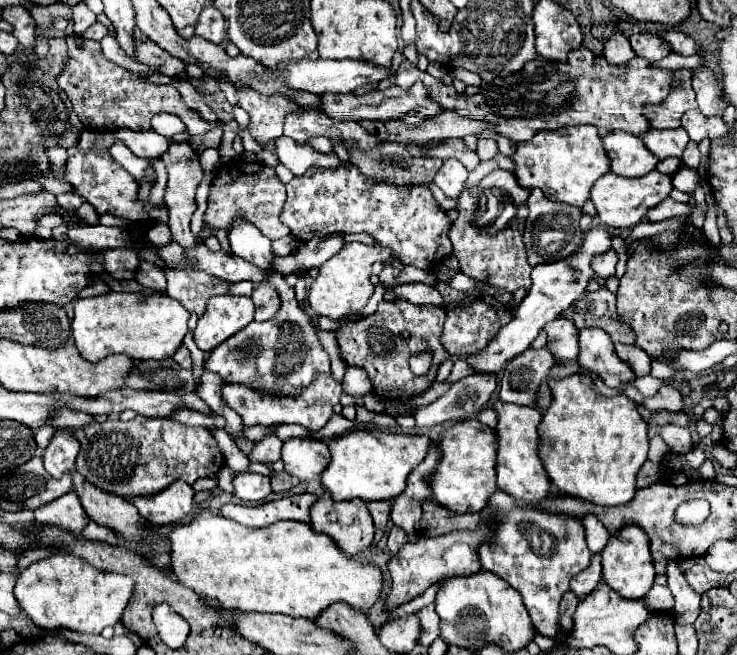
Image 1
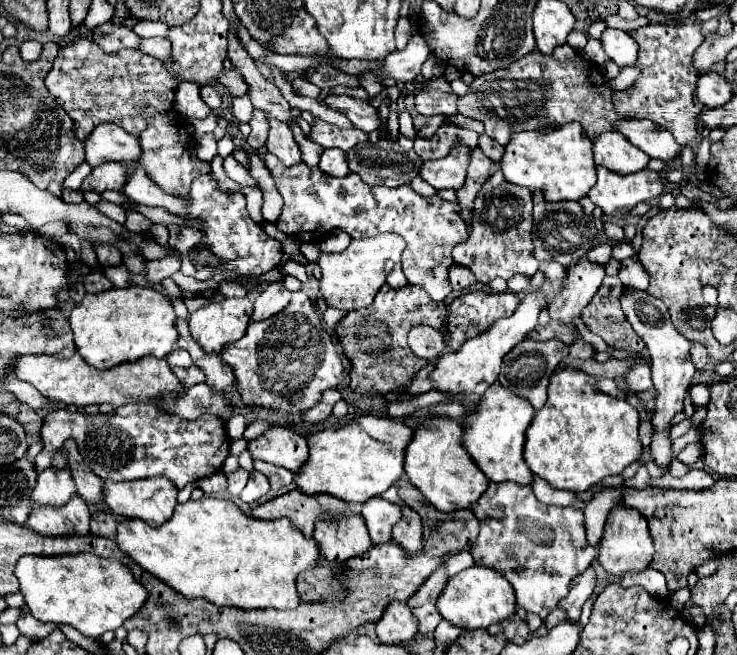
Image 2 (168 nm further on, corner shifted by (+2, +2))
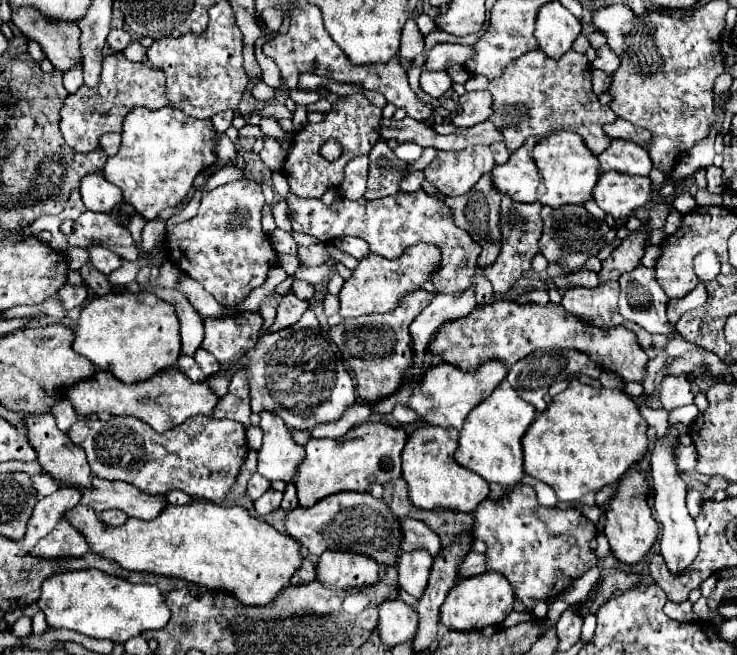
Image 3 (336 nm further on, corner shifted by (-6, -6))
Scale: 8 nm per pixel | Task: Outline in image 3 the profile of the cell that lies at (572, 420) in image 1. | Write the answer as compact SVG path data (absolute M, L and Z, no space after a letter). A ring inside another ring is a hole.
M572 379L570 385L554 397L548 409L536 417L532 427L528 427L522 439L524 471L526 475L550 485L556 491L558 501L576 501L586 493L596 493L602 487L616 483L630 467L644 459L648 451L646 429L648 423L640 415L638 405L628 399L622 389L594 389L578 379Z

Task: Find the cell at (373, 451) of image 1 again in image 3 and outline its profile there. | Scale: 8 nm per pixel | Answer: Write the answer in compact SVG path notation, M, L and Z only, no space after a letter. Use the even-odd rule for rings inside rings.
M362 423L340 439L310 439L306 443L306 459L294 475L298 503L312 507L320 499L342 491L370 491L374 483L386 485L402 477L400 455L408 435L402 427L386 423Z

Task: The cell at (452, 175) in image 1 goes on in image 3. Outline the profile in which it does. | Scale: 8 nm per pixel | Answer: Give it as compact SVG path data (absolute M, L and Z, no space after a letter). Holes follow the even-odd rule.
M476 145L464 151L438 151L434 161L424 169L424 175L440 193L454 197L468 193L492 167L492 151L484 145Z

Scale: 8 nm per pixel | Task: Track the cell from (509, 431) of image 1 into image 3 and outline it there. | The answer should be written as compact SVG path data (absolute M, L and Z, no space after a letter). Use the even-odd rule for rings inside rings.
M508 381L502 385L478 407L468 413L464 427L460 431L460 441L456 449L456 461L478 473L488 483L498 483L502 487L514 487L522 481L524 473L524 453L522 437L536 419L536 409L530 403L524 403Z

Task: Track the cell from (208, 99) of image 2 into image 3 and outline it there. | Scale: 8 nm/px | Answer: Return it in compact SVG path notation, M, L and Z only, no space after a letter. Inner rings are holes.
M226 110L220 111L220 113L216 113L214 117L212 117L212 123L214 123L214 127L220 131L220 133L224 133L230 125L232 125L232 119L234 119L235 111Z

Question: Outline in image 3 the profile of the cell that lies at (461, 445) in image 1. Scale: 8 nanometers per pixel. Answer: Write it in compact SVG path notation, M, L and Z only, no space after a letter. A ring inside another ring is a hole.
M424 425L416 429L402 451L402 477L408 483L410 501L420 509L452 509L462 513L472 513L480 501L490 495L490 485L472 475L472 471L460 467L452 455L458 447L458 431Z

